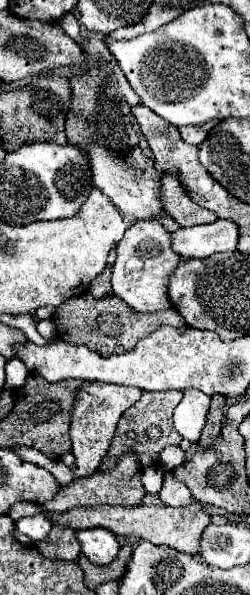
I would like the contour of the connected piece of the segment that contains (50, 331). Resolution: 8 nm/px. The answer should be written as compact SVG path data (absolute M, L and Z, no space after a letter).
M52 319L36 321L36 329L38 329L38 333L40 333L42 337L46 337L46 339L56 337L56 325L54 325L54 321L52 321Z

